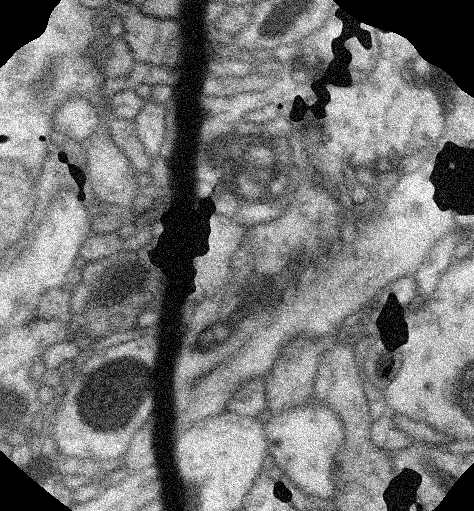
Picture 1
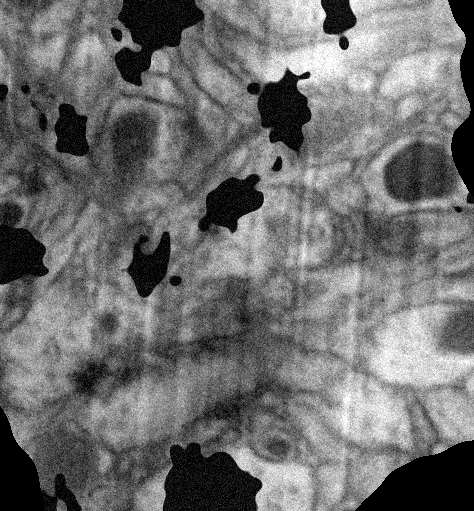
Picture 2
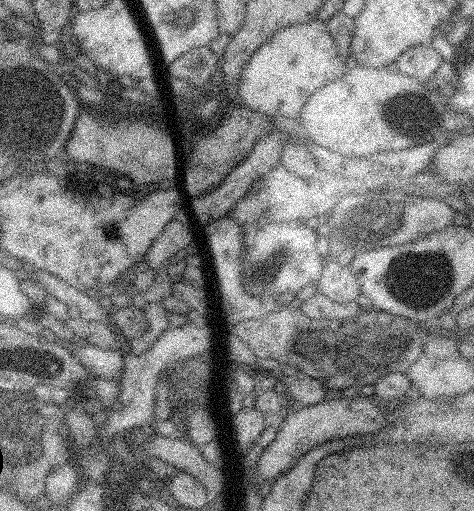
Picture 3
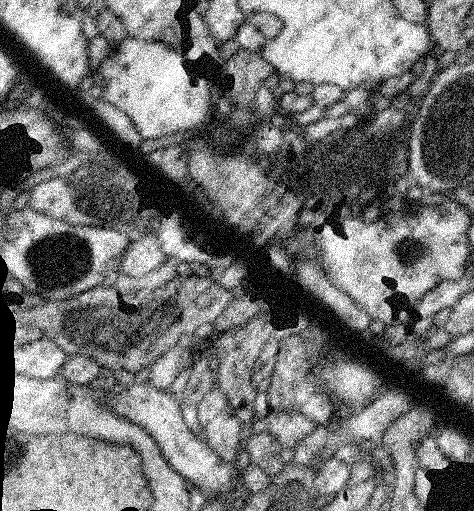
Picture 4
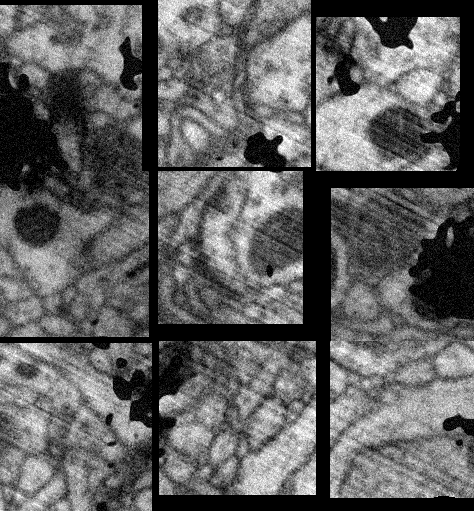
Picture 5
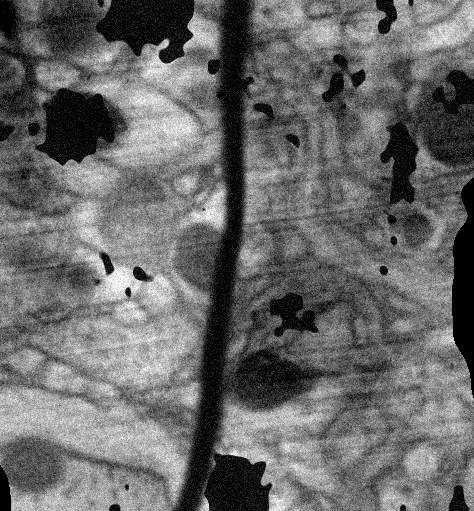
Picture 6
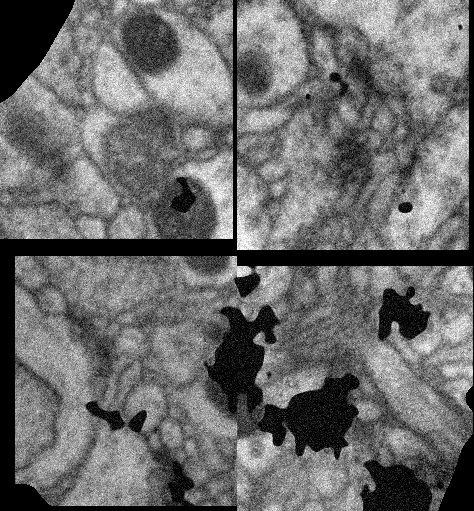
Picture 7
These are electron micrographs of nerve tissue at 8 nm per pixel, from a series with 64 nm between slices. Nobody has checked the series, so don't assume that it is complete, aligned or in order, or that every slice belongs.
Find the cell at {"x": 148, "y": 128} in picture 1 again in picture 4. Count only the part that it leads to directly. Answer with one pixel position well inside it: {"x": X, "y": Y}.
{"x": 292, "y": 428}

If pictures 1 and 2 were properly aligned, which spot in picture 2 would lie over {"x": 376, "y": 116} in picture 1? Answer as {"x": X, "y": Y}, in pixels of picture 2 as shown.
{"x": 45, "y": 349}

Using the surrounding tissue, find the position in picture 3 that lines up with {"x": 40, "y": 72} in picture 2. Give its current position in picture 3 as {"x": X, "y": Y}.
{"x": 128, "y": 489}

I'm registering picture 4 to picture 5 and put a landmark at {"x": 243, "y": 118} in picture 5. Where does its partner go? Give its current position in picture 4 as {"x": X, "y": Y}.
{"x": 212, "y": 138}

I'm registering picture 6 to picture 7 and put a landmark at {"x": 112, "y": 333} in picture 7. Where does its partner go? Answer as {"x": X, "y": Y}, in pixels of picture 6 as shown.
{"x": 176, "y": 396}

